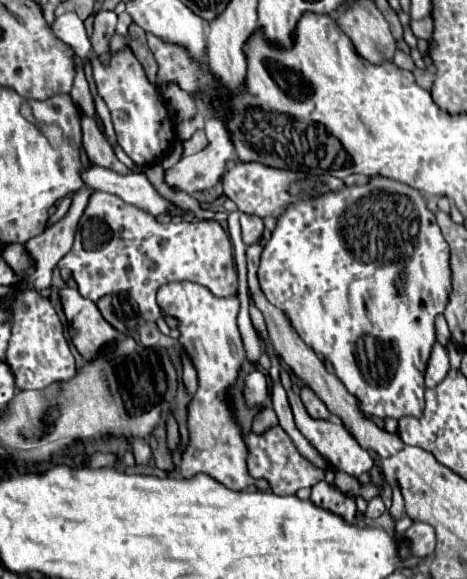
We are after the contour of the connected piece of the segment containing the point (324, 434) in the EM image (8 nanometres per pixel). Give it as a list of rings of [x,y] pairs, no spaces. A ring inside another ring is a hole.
[[[281,369],[281,381],[283,381],[283,387],[287,389],[289,403],[291,403],[293,415],[295,415],[297,429],[305,435],[305,439],[307,439],[325,459],[329,459],[337,469],[341,469],[341,471],[345,471],[345,473],[349,473],[349,475],[353,475],[353,477],[359,477],[361,473],[367,473],[367,471],[373,469],[373,465],[375,465],[373,455],[357,443],[357,439],[351,435],[351,431],[345,429],[345,425],[343,425],[341,421],[335,421],[335,423],[333,423],[331,419],[323,421],[323,419],[313,419],[313,417],[309,417],[309,413],[305,411],[305,407],[303,407],[303,403],[301,403],[301,399],[299,399],[299,393],[291,387],[291,381],[289,381],[289,375],[285,373],[285,369]]]

